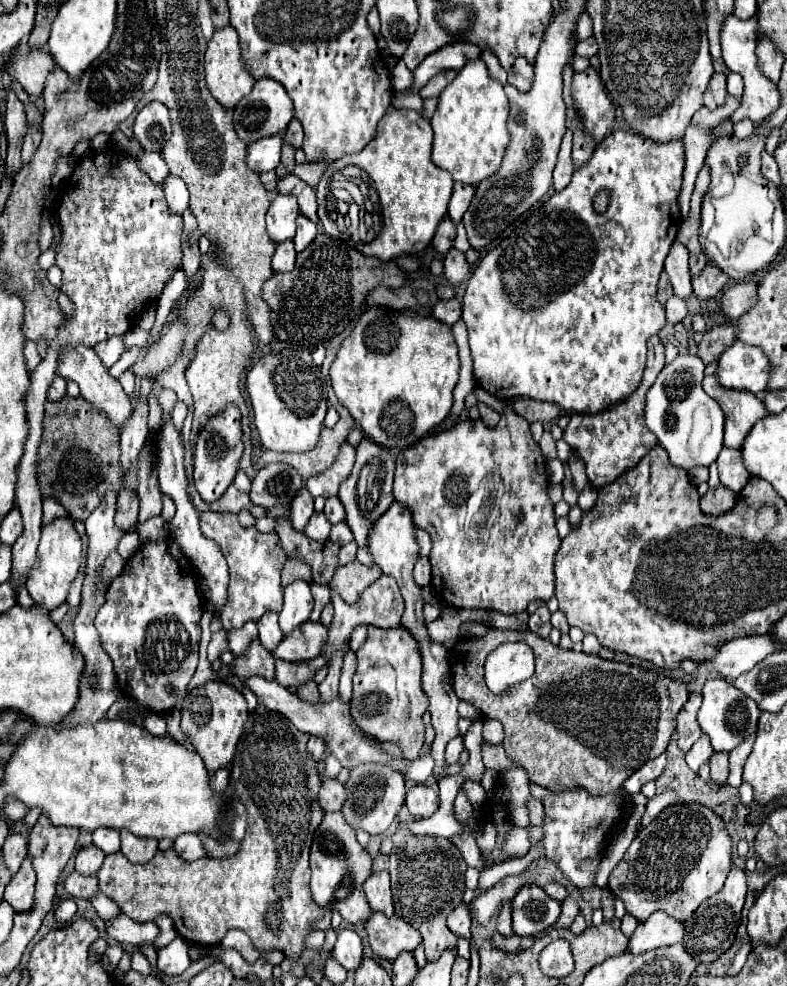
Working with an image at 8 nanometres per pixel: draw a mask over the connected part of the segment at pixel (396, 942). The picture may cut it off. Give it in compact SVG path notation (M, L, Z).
M374 912L364 928L374 954L384 960L396 960L402 952L414 952L422 944L422 934L398 916L386 918Z

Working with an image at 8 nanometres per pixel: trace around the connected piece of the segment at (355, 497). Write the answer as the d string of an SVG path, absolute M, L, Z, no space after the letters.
M364 438L356 446L354 470L350 478L340 486L340 492L338 492L338 498L342 500L346 508L346 524L350 526L358 548L366 548L368 532L374 526L374 520L378 520L378 516L382 516L382 512L386 512L386 508L390 508L390 504L394 502L392 482L394 482L394 458L390 450L380 448L372 440Z

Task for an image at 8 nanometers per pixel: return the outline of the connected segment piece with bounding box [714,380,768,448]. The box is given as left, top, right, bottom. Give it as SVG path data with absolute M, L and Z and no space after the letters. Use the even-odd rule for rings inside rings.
M716 380L714 384L714 400L718 400L726 424L724 424L724 446L740 448L748 430L756 420L764 418L768 412L760 398L750 392L738 392L734 388L722 388Z

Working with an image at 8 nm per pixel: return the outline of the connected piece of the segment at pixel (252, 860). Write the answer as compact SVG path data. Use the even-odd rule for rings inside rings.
M258 704L244 726L244 734L238 742L230 768L230 788L234 796L248 806L248 810L256 810L256 814L250 816L256 820L248 820L248 830L238 852L230 858L203 857L186 862L170 847L158 850L156 856L146 864L132 864L120 852L110 854L98 872L102 892L114 900L134 922L152 922L158 914L168 914L184 940L214 946L222 942L228 930L240 928L250 936L256 950L280 950L286 954L286 958L298 958L304 950L306 934L312 930L328 930L332 918L330 908L324 908L312 900L308 886L308 852L324 812L318 804L318 792L322 786L318 764L306 752L306 742L308 736L298 732L290 720L286 724L286 718L280 712L266 712L266 708Z

